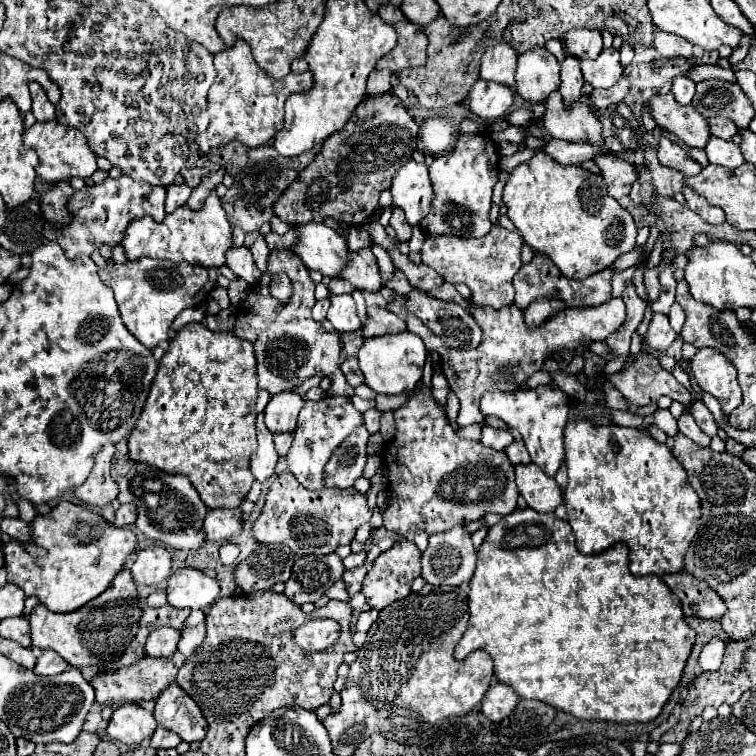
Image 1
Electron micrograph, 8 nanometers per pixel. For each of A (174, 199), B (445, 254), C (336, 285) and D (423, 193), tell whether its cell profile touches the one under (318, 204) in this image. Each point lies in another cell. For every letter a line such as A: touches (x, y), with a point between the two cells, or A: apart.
A: apart
B: apart
C: apart
D: touches (397, 171)

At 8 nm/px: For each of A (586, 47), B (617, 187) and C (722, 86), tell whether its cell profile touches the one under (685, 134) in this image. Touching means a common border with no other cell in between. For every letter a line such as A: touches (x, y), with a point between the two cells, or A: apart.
A: apart
B: apart
C: touches (698, 111)

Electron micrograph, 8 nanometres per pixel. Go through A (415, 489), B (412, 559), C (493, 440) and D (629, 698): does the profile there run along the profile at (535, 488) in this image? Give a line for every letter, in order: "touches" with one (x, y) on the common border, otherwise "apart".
A: touches (514, 479)
B: apart
C: apart
D: touches (539, 511)

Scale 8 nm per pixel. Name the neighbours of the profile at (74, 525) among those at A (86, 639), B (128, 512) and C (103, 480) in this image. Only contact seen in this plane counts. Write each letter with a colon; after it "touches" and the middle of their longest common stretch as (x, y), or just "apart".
A: touches (84, 603)
B: touches (122, 527)
C: touches (87, 505)

